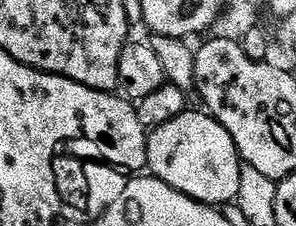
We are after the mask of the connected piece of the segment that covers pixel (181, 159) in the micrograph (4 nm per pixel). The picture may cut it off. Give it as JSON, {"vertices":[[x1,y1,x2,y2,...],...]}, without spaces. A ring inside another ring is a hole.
{"vertices":[[188,109,182,115,165,121,147,136,146,170,155,178,185,193,191,199,208,205,234,204,241,189,243,163,233,137,210,113]]}

